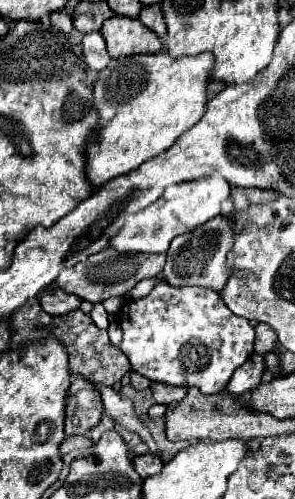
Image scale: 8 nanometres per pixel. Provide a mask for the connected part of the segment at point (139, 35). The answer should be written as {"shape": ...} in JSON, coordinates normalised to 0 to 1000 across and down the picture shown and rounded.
{"shape":[[[383,32],[342,56],[376,116],[444,108],[532,108],[553,100],[525,64],[498,60],[471,40]]]}

